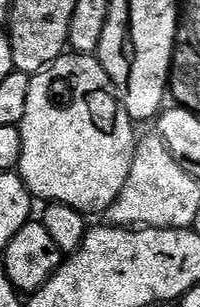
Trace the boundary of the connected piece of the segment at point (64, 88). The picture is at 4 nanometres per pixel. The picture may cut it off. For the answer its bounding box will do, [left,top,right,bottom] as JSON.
[17,54,137,214]

